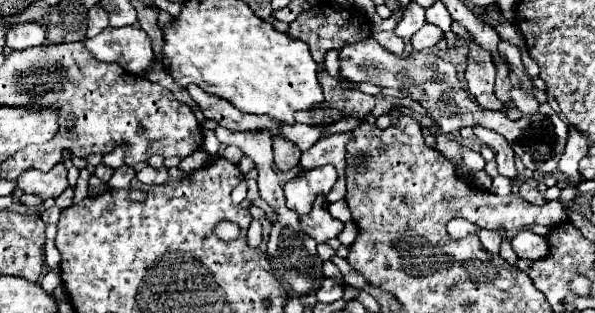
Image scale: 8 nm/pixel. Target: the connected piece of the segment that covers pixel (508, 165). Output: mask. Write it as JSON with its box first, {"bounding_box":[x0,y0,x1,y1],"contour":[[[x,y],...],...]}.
{"bounding_box":[474,125,518,179],"contour":[[[480,125],[474,127],[474,135],[480,137],[482,143],[486,143],[488,147],[494,149],[500,175],[510,177],[510,179],[516,179],[516,177],[518,177],[518,171],[516,171],[516,167],[514,167],[514,151],[512,151],[510,145],[504,141],[504,137],[500,137],[498,133],[494,133],[494,131],[490,131],[490,129],[484,129],[484,127],[480,127]]]}

